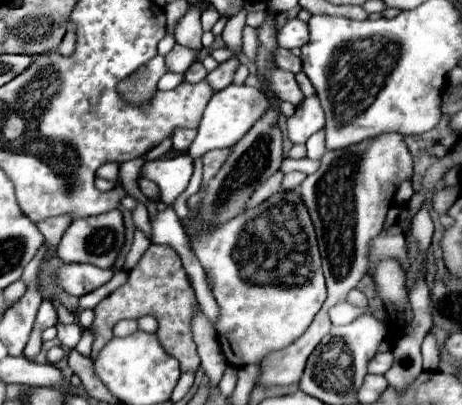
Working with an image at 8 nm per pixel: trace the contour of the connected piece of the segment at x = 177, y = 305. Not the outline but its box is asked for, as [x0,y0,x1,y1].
[91,245,199,371]

